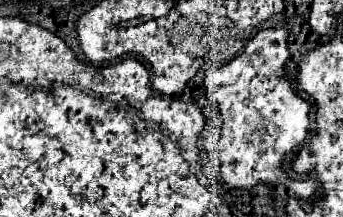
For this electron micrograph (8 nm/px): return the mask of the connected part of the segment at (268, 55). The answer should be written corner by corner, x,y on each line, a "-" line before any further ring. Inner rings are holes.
261,29
249,43
245,45
243,53
231,59
227,65
221,69
211,69
207,71
205,83
209,91
209,99
217,105
223,117
223,127
221,127
221,139
217,143
219,147
219,161
221,161
221,177
229,187
241,187
241,189
253,189
259,183
271,185
271,187
285,187
299,199
309,199
315,195
319,183
313,179
291,179
285,169
285,159
293,153
299,151
307,137
309,137
309,113
311,113
311,103
301,99
293,87
291,79
287,77
285,63
289,61
289,49
287,49
287,31
283,29

